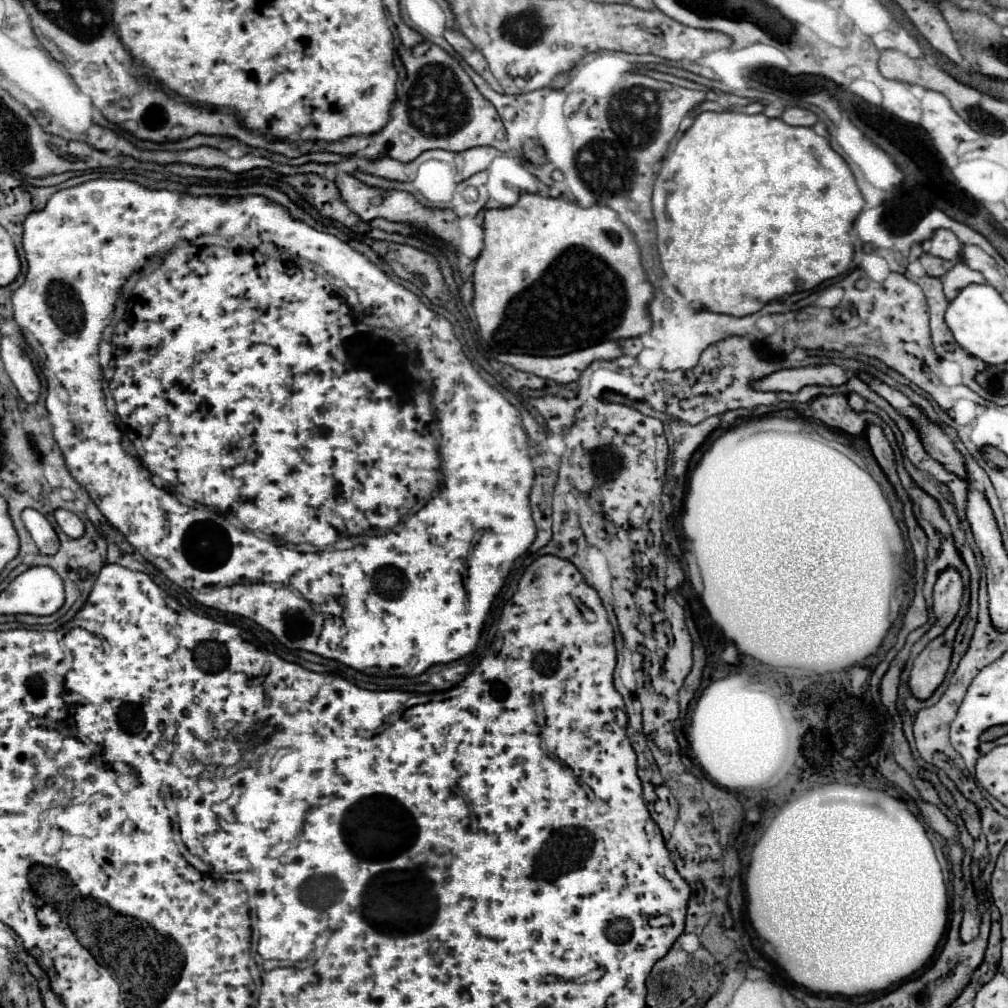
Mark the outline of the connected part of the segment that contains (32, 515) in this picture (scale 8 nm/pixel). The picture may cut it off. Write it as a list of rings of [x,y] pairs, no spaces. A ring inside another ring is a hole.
[[[24,509],[22,521],[24,521],[26,529],[30,531],[34,543],[38,545],[38,549],[44,555],[54,555],[58,551],[58,547],[60,547],[58,535],[56,535],[54,527],[50,525],[50,521],[42,513],[38,513],[36,509]]]

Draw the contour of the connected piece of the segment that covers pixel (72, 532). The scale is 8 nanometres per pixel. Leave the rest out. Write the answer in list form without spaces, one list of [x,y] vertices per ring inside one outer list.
[[[58,509],[58,511],[54,513],[54,517],[56,517],[56,523],[60,525],[60,529],[62,529],[68,537],[80,539],[80,537],[84,535],[84,523],[80,521],[80,517],[78,517],[76,513],[66,511],[66,509]]]

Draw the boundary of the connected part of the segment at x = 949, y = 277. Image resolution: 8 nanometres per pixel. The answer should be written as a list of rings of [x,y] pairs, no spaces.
[[[956,263],[944,277],[942,277],[942,285],[944,285],[944,295],[948,301],[952,301],[966,285],[970,283],[986,283],[982,273],[976,273],[974,269],[968,269],[966,263]]]

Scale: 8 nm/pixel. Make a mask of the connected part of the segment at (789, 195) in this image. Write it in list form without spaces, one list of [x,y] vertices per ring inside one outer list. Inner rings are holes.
[[[740,111],[700,113],[696,115],[694,125],[688,131],[684,131],[682,137],[676,139],[676,143],[666,153],[658,179],[654,183],[652,209],[654,209],[656,229],[658,229],[660,267],[668,283],[672,283],[680,291],[680,295],[690,303],[694,311],[712,311],[712,313],[722,313],[732,317],[746,317],[746,315],[758,313],[766,303],[782,295],[814,289],[818,283],[846,273],[854,253],[850,243],[850,227],[856,215],[862,211],[862,207],[864,207],[864,199],[860,195],[860,189],[856,185],[856,179],[850,167],[836,151],[832,151],[828,139],[816,135],[810,127],[790,127],[782,119],[770,119],[764,113],[758,113],[758,115],[744,115]]]

